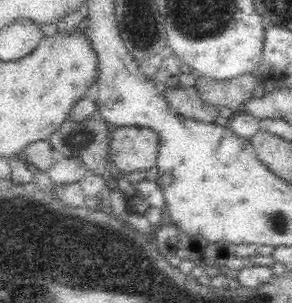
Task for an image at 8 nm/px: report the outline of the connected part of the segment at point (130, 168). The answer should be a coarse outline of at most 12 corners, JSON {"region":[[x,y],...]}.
{"region":[[116,127],[111,161],[125,174],[157,165],[160,134]]}

